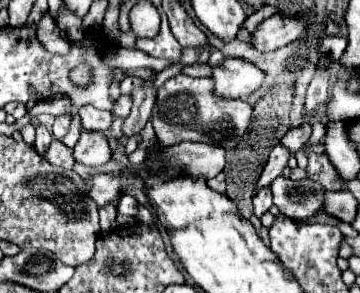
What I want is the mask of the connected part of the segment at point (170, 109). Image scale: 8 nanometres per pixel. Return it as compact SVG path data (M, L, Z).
M178 74L158 90L156 108L152 112L152 124L162 146L174 146L178 142L190 140L222 146L228 150L234 148L248 132L252 112L254 108L244 100L216 96L212 78L190 78Z

